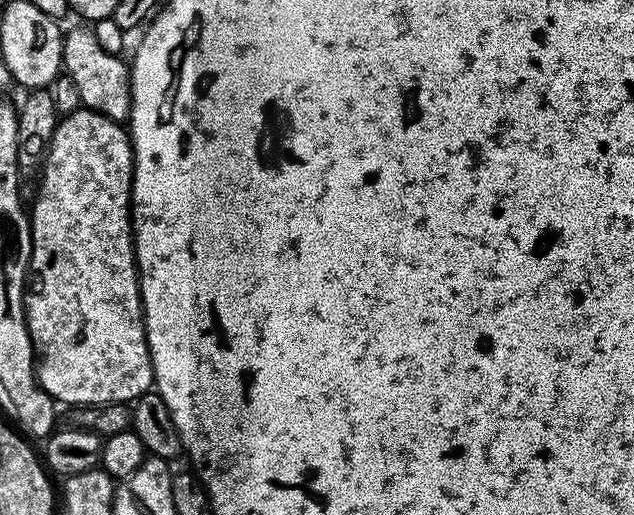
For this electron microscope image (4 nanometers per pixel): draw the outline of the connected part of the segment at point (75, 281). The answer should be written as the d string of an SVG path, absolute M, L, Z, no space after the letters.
M83 107L57 120L56 130L48 148L48 157L44 160L44 174L40 177L40 191L36 194L35 202L30 209L30 224L32 226L32 257L28 260L28 275L24 290L24 315L28 318L28 334L32 337L33 350L38 351L38 364L36 367L37 382L50 394L53 401L57 403L63 403L65 401L66 404L64 405L68 407L101 406L118 404L120 402L135 402L137 398L140 398L144 393L149 392L153 388L154 378L152 376L152 360L150 359L150 351L148 350L148 340L146 339L146 331L144 330L144 304L140 298L140 273L136 269L136 242L132 239L132 139L129 130L121 122L110 119L93 109Z

